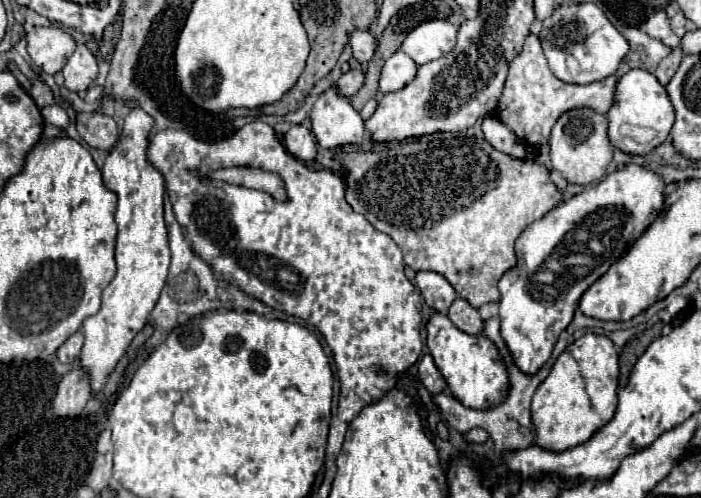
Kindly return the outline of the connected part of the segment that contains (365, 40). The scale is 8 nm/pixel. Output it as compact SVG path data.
M370 32L350 34L350 46L352 46L354 58L360 64L368 64L368 60L374 56L374 50L376 50L376 42L374 42L374 36Z

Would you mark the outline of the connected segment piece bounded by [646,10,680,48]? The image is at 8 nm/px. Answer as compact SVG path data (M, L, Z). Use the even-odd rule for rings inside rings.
M656 10L656 12L648 18L648 22L646 22L646 32L648 32L652 38L664 42L664 44L670 46L670 48L678 48L678 46L680 46L680 38L670 30L670 18L666 16L664 10Z

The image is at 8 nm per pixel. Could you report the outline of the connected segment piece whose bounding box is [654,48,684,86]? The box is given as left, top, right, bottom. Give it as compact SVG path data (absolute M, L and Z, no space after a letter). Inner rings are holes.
M678 48L678 50L672 50L672 54L670 54L670 56L666 56L666 58L658 64L658 68L656 68L654 76L658 78L658 82L660 82L662 86L666 86L666 84L670 82L670 78L672 78L672 76L674 76L674 72L678 70L678 66L680 66L682 58L684 58L682 48Z

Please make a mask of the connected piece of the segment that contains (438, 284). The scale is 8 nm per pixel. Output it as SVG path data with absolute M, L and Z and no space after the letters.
M432 270L416 272L414 284L420 290L422 298L426 300L426 304L440 314L446 314L456 298L456 290L452 288L452 284L438 272Z

